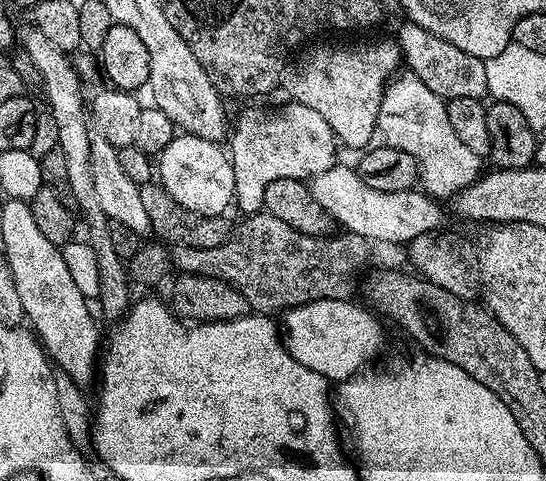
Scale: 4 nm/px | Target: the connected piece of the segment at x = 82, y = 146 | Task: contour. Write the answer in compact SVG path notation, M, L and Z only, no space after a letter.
M29 29L25 35L25 51L33 62L35 70L41 74L41 83L45 86L45 95L49 98L48 114L55 117L55 125L59 125L59 141L57 145L63 149L67 157L67 181L69 182L68 194L73 194L72 202L81 206L83 214L89 218L88 242L93 248L97 264L99 265L99 277L101 278L101 293L99 304L105 310L105 315L114 321L120 320L131 306L129 299L129 287L131 288L129 272L126 260L115 253L115 245L111 245L111 233L109 232L110 220L105 210L99 205L95 197L95 181L91 177L91 115L87 110L87 99L81 96L82 76L79 74L74 60L59 45L51 45L43 33L35 29Z

